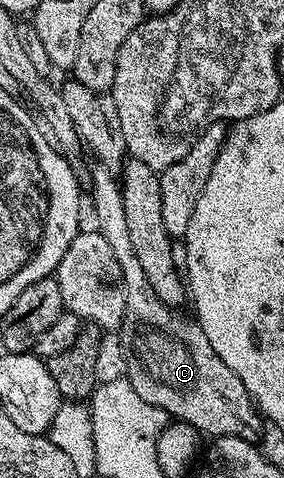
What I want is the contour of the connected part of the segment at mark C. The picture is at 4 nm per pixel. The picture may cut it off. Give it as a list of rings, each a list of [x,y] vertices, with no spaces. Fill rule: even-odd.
[[[97,165],[94,168],[95,227],[107,245],[111,245],[111,253],[115,253],[115,261],[119,261],[123,273],[125,316],[119,325],[119,334],[125,350],[129,384],[143,401],[163,409],[174,420],[191,425],[202,436],[222,434],[221,419],[242,419],[246,423],[244,434],[256,436],[262,430],[263,419],[248,389],[231,369],[227,369],[227,365],[223,365],[223,361],[219,361],[219,353],[211,349],[211,341],[207,341],[197,322],[192,318],[184,319],[180,310],[168,307],[155,297],[155,289],[151,289],[147,282],[135,257],[135,248],[131,246],[118,176],[112,175],[106,167]]]

